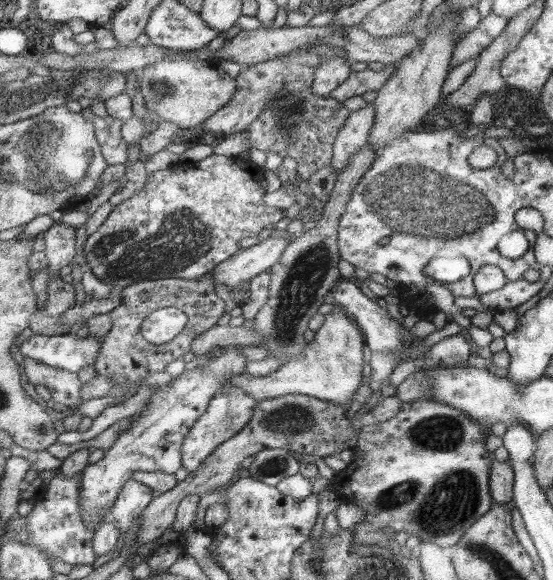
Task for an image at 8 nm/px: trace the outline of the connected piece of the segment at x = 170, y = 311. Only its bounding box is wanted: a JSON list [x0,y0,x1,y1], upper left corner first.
[141,307,189,345]

